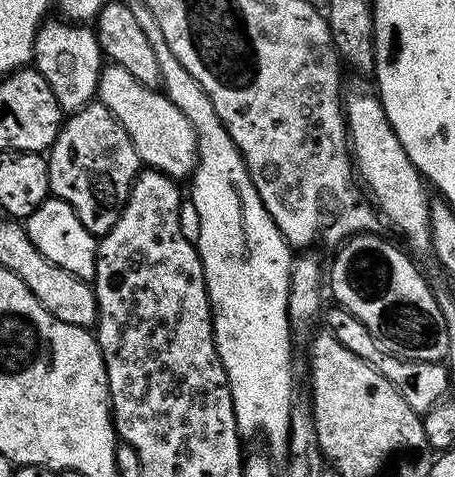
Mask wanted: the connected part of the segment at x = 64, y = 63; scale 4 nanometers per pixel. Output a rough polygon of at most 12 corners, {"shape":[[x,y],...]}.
{"shape":[[43,21],[33,69],[63,112],[98,92],[104,55],[95,31]]}

